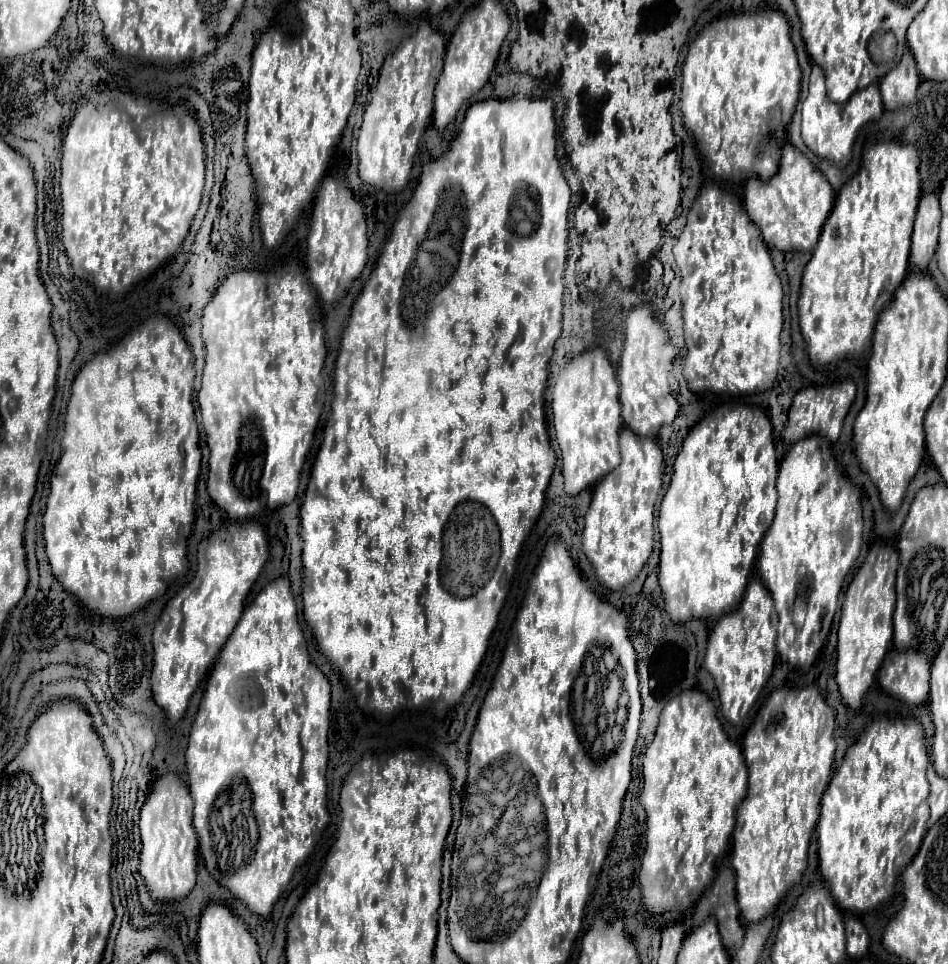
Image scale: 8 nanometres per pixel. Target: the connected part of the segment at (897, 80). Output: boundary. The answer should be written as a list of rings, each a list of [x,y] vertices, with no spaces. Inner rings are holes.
[[[905,52],[901,56],[901,62],[879,80],[879,90],[885,108],[897,110],[905,104],[911,104],[919,82],[921,76],[917,72],[917,62],[911,52]]]

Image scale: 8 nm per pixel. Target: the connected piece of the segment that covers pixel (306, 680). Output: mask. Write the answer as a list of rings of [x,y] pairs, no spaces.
[[[285,576],[275,578],[245,606],[239,626],[225,642],[211,670],[185,752],[187,782],[193,796],[193,826],[201,842],[199,850],[205,868],[259,916],[271,912],[295,868],[313,852],[315,842],[329,824],[325,782],[329,696],[329,680],[311,660],[297,622],[291,580]]]

